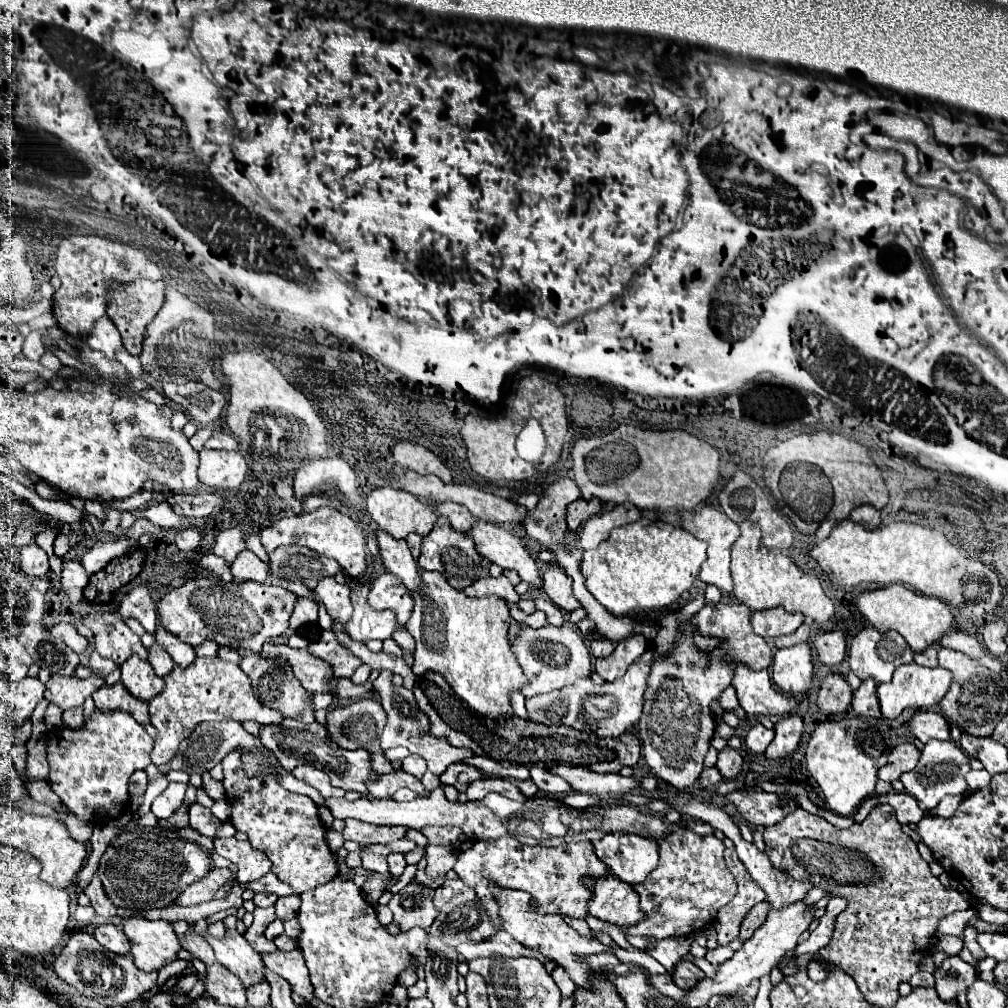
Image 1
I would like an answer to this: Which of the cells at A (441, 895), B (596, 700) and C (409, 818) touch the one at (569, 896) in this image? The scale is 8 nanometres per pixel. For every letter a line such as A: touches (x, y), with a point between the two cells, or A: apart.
A: touches (479, 899)
B: apart
C: touches (494, 839)

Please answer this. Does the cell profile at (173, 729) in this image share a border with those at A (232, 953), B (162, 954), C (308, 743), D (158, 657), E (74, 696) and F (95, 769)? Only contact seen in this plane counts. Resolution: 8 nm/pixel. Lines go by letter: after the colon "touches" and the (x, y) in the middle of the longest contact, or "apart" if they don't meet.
A: apart
B: apart
C: touches (274, 724)
D: touches (168, 672)
E: apart
F: touches (151, 751)

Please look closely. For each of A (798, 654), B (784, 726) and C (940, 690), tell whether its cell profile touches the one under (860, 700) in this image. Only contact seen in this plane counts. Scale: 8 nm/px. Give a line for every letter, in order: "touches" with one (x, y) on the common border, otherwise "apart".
A: apart
B: apart
C: touches (878, 698)

